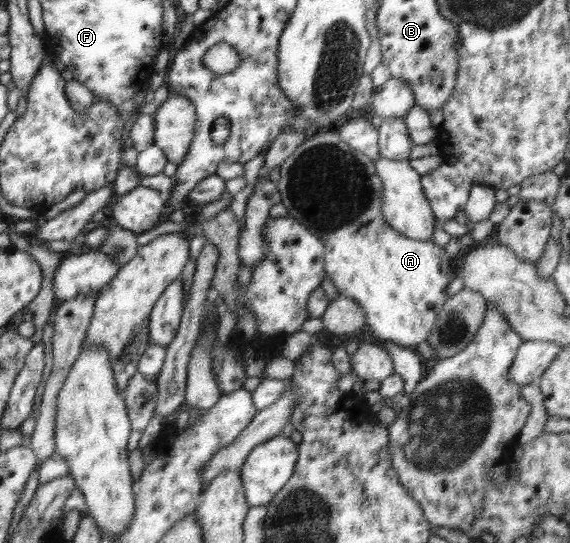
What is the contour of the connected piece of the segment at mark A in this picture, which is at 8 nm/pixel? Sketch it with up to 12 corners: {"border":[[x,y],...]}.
{"border":[[318,130],[282,163],[288,216],[370,333],[427,341],[450,258],[382,214],[372,158]]}

